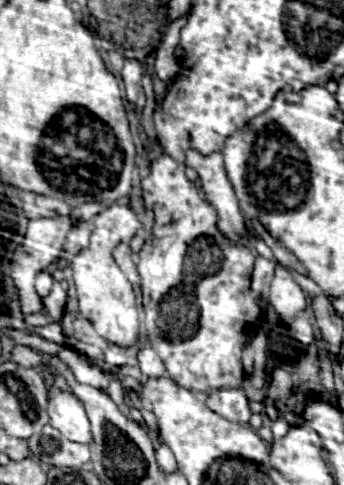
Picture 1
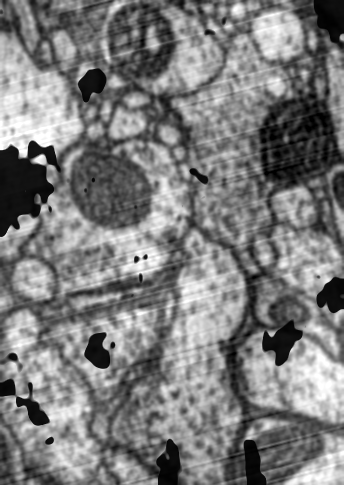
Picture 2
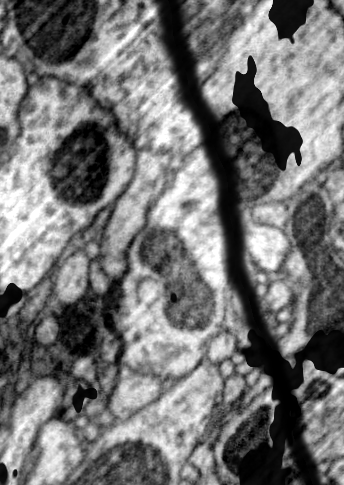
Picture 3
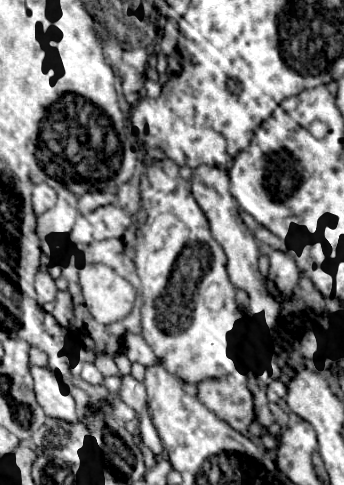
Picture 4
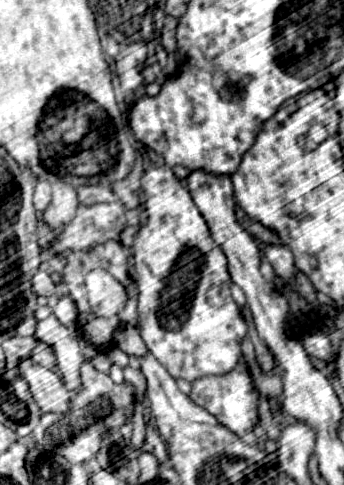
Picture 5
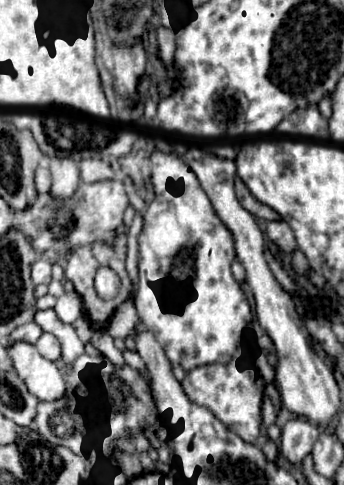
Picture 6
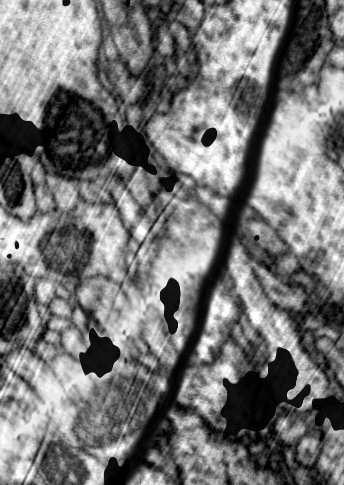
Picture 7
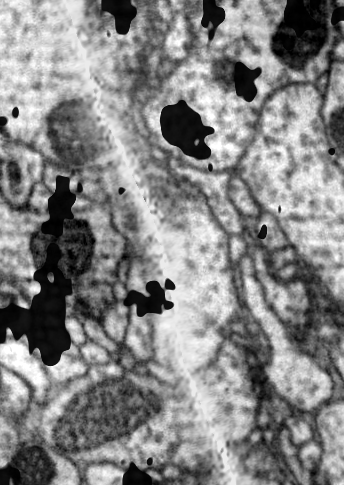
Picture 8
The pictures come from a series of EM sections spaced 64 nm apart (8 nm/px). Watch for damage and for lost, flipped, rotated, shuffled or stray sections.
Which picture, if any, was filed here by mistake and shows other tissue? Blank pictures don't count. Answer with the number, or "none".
2

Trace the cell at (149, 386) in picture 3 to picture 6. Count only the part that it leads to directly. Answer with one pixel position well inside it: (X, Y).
(235, 392)

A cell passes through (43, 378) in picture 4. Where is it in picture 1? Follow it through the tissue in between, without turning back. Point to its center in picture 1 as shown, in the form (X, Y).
(67, 413)

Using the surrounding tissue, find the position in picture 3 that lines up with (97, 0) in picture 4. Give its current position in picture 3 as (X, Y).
(224, 9)

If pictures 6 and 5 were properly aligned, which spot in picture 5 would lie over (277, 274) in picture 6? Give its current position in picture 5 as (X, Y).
(274, 290)

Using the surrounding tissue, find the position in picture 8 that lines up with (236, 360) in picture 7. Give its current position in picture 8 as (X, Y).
(240, 360)

